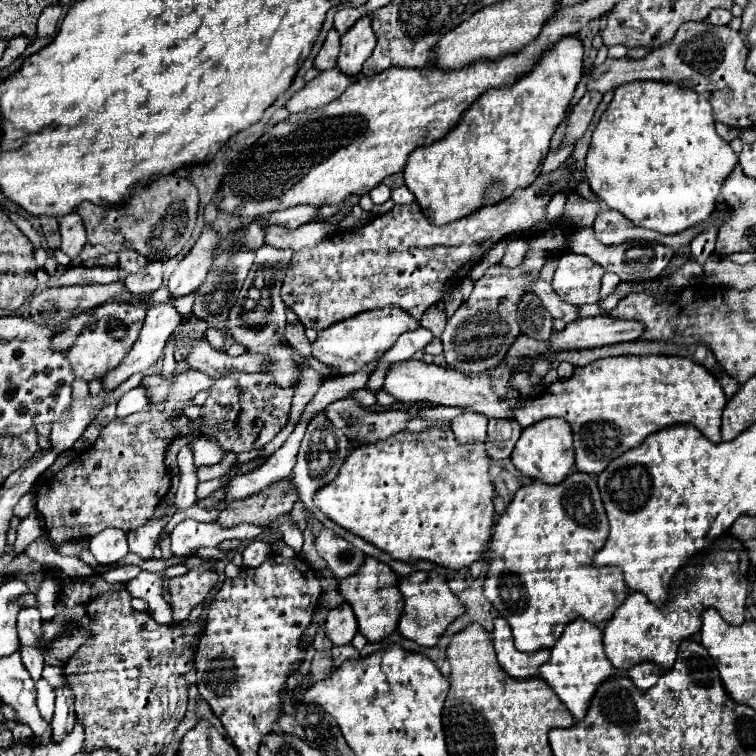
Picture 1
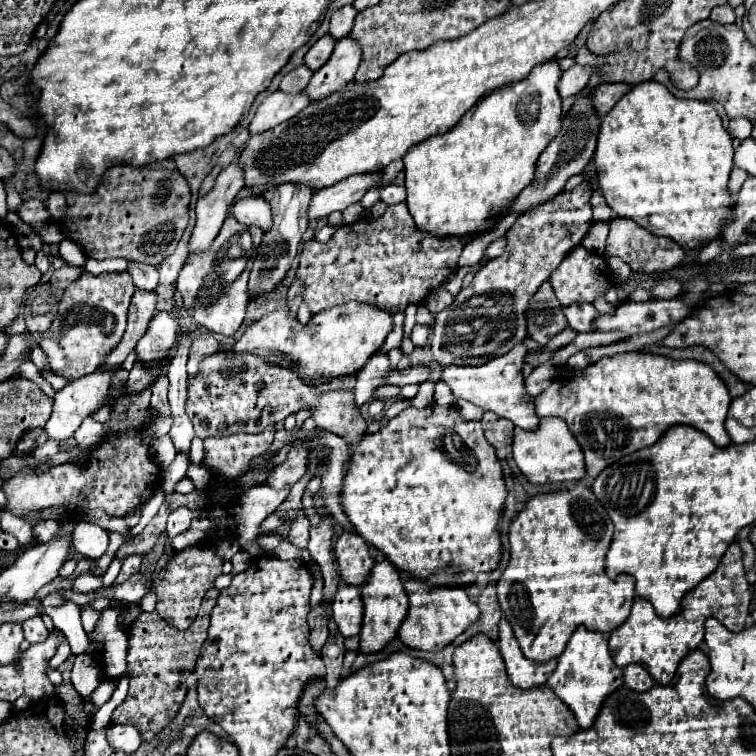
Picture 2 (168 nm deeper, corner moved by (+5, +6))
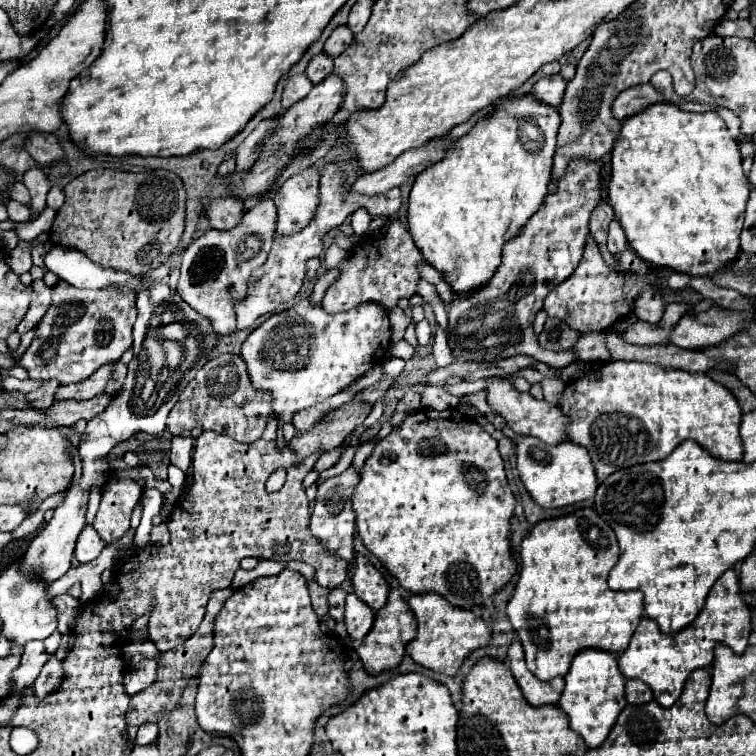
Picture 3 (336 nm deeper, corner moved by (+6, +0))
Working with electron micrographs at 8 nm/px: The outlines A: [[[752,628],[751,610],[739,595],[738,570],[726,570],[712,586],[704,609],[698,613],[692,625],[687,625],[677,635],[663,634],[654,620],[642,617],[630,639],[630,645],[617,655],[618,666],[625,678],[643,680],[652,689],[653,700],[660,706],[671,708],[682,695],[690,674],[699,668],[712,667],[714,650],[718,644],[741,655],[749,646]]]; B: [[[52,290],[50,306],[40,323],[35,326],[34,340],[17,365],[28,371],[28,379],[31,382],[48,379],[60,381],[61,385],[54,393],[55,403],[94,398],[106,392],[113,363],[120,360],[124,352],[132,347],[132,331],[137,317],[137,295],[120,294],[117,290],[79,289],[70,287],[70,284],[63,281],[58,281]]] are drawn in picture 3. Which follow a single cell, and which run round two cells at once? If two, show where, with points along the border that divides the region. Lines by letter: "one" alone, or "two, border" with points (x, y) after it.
A: one
B: two, border (112, 363), (108, 362), (101, 365), (88, 378), (80, 382), (61, 385)

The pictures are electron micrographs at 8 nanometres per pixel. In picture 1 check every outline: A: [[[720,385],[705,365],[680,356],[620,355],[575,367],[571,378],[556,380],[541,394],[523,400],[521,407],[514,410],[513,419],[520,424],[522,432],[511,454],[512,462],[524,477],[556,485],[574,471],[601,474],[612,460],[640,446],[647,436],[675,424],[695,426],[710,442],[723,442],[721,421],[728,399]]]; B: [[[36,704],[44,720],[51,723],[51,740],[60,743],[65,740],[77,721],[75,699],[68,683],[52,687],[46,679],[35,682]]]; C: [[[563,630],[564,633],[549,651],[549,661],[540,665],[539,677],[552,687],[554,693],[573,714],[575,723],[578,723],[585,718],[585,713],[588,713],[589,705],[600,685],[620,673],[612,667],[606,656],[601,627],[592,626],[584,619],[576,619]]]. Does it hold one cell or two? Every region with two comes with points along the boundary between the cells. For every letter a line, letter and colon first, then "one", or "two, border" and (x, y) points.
A: two, border (522, 429), (545, 417), (561, 417), (571, 429), (575, 470)
B: two, border (55, 687), (54, 705), (51, 722)
C: one

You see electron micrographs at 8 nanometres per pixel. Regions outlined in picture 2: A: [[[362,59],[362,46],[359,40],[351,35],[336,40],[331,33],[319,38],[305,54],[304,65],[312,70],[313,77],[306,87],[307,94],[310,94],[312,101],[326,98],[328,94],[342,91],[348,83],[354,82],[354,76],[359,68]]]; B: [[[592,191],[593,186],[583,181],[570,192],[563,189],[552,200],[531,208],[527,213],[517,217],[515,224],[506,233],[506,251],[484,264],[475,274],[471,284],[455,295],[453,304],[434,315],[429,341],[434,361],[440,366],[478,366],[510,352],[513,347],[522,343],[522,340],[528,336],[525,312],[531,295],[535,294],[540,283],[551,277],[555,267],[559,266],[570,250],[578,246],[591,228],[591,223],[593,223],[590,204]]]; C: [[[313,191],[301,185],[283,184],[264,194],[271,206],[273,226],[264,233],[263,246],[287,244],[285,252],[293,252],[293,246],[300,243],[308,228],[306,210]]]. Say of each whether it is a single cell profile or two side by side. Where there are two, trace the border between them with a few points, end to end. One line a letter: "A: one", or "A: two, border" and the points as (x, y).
A: two, border (336, 40), (329, 57), (313, 72)
B: one
C: one

